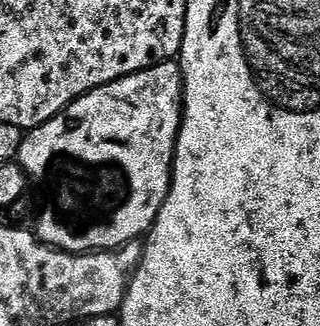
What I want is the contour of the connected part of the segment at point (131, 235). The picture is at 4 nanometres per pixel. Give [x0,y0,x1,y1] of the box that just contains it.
[16,60,182,253]

